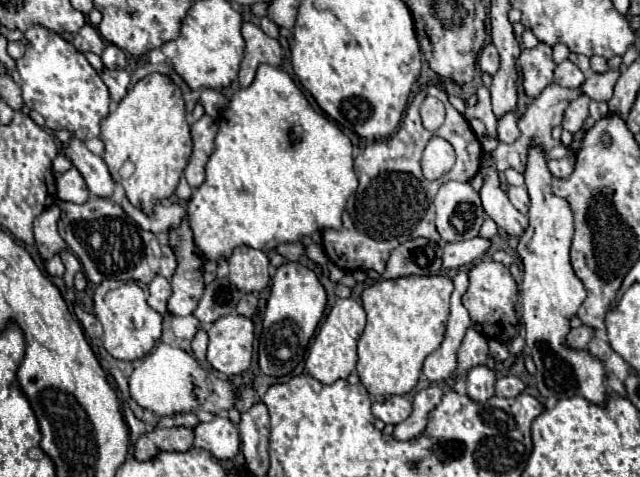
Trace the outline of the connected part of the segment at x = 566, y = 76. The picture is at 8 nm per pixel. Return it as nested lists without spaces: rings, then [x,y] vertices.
[[[565,60],[561,62],[557,68],[555,68],[555,82],[559,86],[565,86],[565,88],[579,88],[583,84],[585,76],[583,72],[571,62],[571,60]]]

